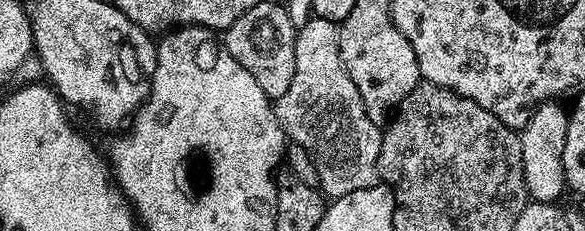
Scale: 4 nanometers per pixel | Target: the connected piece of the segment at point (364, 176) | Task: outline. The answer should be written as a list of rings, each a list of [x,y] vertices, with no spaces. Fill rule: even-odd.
[[[314,17],[307,24],[298,28],[295,33],[295,72],[289,90],[274,100],[275,116],[281,125],[284,136],[290,142],[301,145],[305,153],[317,165],[317,177],[322,194],[328,200],[345,197],[345,193],[357,193],[357,189],[369,189],[380,182],[379,154],[383,131],[380,124],[369,121],[361,93],[353,85],[353,77],[345,69],[339,52],[339,24]]]

